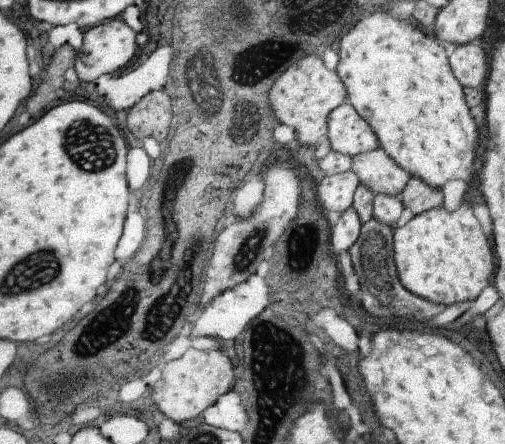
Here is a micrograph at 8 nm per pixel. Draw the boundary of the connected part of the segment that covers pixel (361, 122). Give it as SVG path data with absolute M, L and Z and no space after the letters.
M350 103L338 106L331 112L327 138L331 150L352 157L381 147L374 129Z

